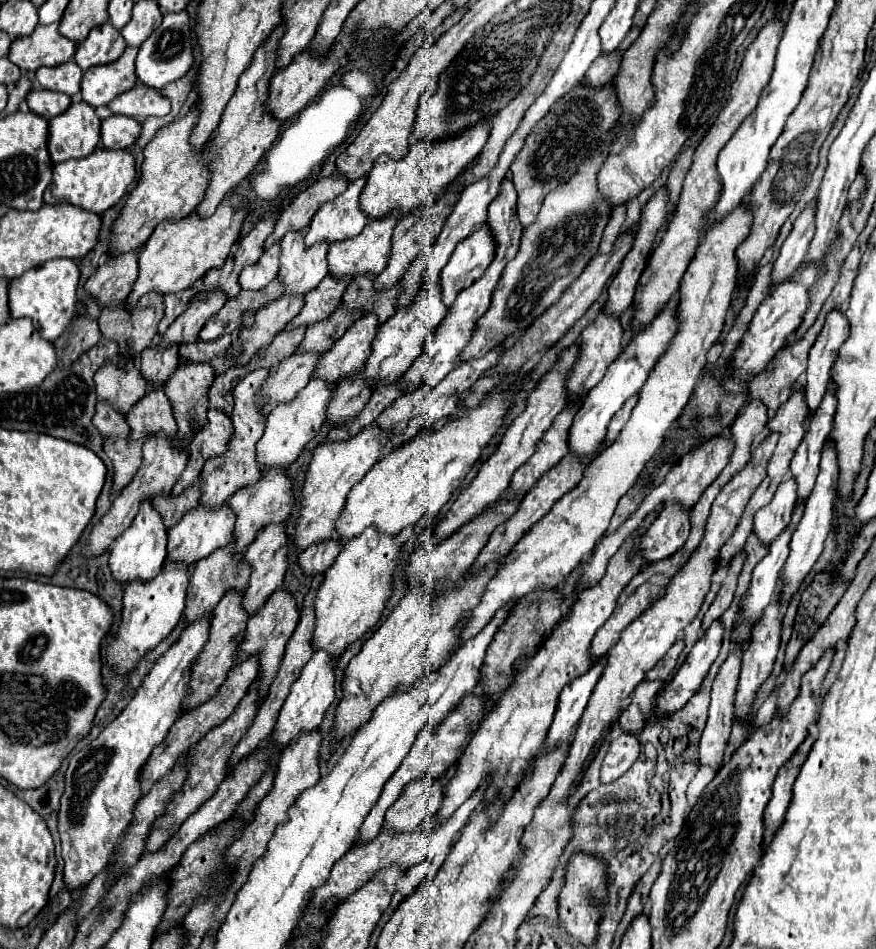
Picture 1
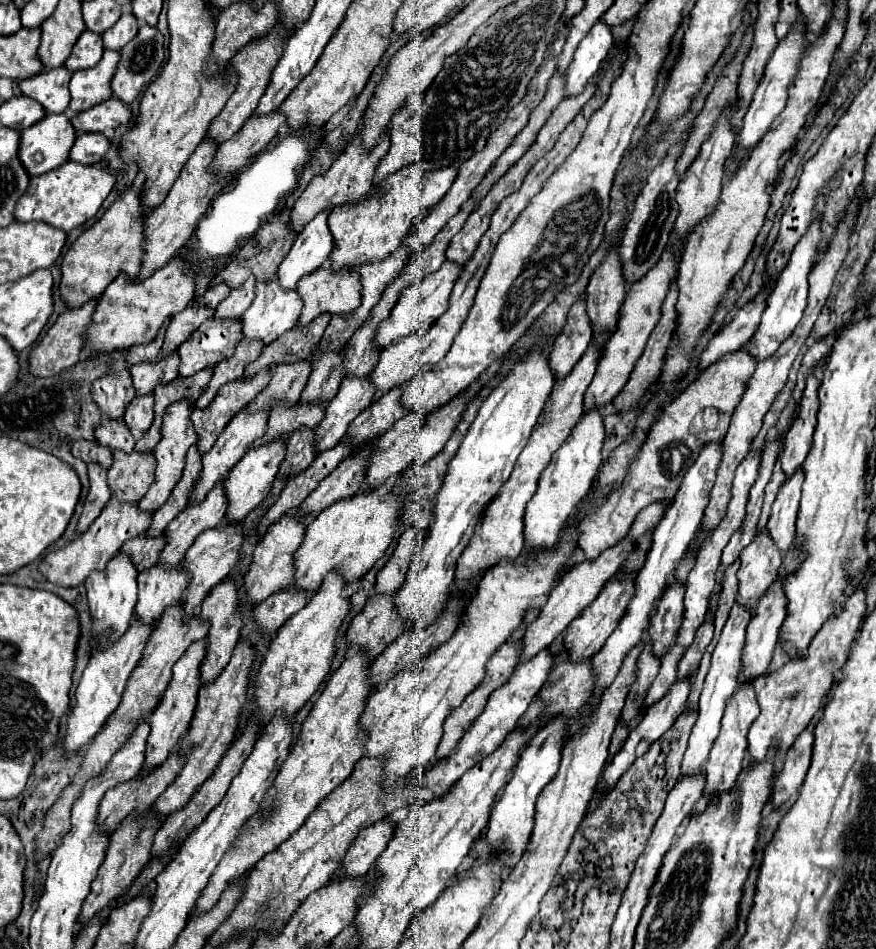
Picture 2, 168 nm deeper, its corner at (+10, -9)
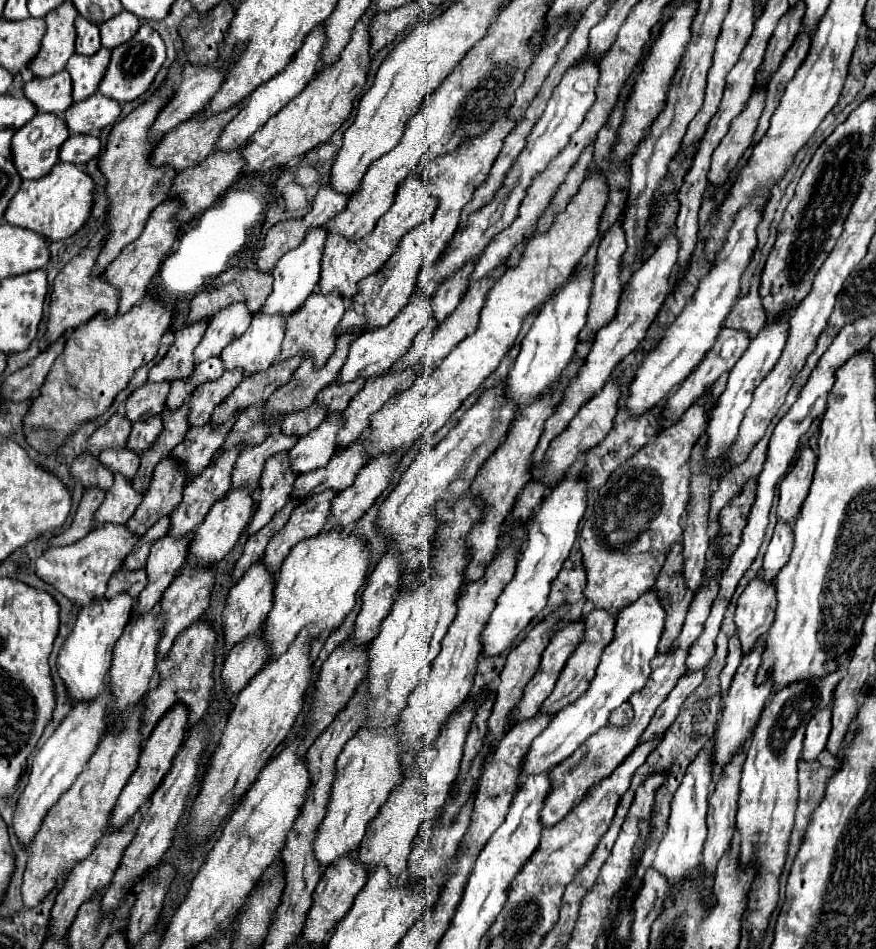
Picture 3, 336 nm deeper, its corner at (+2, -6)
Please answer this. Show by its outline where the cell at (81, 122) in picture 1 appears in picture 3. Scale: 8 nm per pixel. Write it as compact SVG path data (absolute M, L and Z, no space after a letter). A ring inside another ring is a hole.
M37 113L35 119L31 119L27 125L23 125L19 131L15 131L11 151L13 151L13 163L19 169L19 175L23 179L39 179L51 171L51 167L59 161L59 149L69 139L67 123L59 115L51 113Z

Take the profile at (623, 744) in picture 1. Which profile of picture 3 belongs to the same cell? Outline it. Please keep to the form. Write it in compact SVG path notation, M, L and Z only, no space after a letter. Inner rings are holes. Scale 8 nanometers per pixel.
M623 703L623 707L617 707L611 715L609 715L609 723L613 727L625 727L631 721L633 715L633 707L629 703Z

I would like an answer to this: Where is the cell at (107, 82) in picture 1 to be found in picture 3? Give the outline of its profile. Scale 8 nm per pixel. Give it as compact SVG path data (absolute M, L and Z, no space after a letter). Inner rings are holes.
M105 47L91 57L73 55L67 63L67 71L73 79L73 99L83 101L91 97L99 89L99 79L103 79L103 71L107 71L107 63L111 61L111 51Z

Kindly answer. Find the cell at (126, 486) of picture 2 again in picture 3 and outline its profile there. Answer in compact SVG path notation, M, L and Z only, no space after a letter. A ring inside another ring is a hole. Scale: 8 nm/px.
M115 475L113 487L107 491L107 497L99 511L95 513L95 525L101 523L127 523L127 519L135 513L139 503L143 501L143 493L135 491L127 479Z

